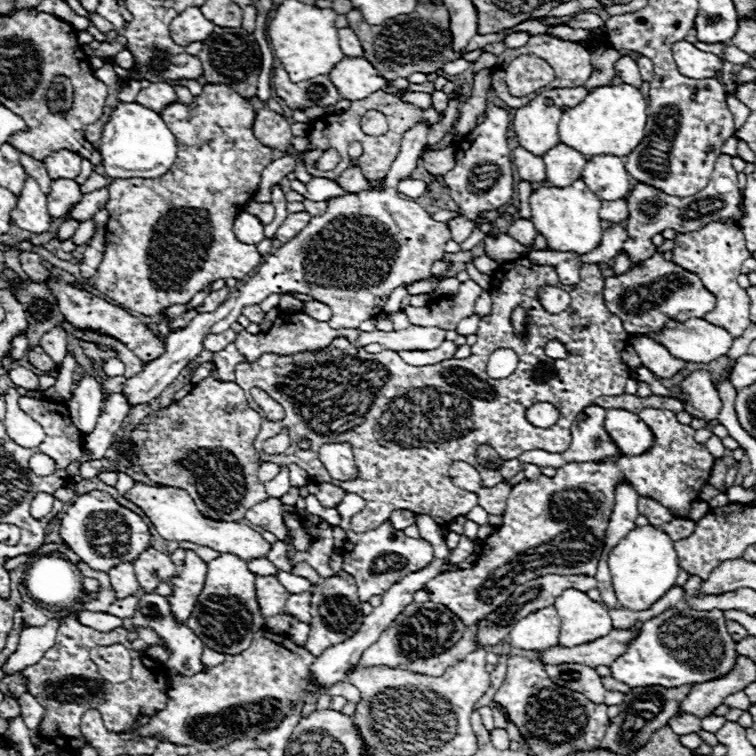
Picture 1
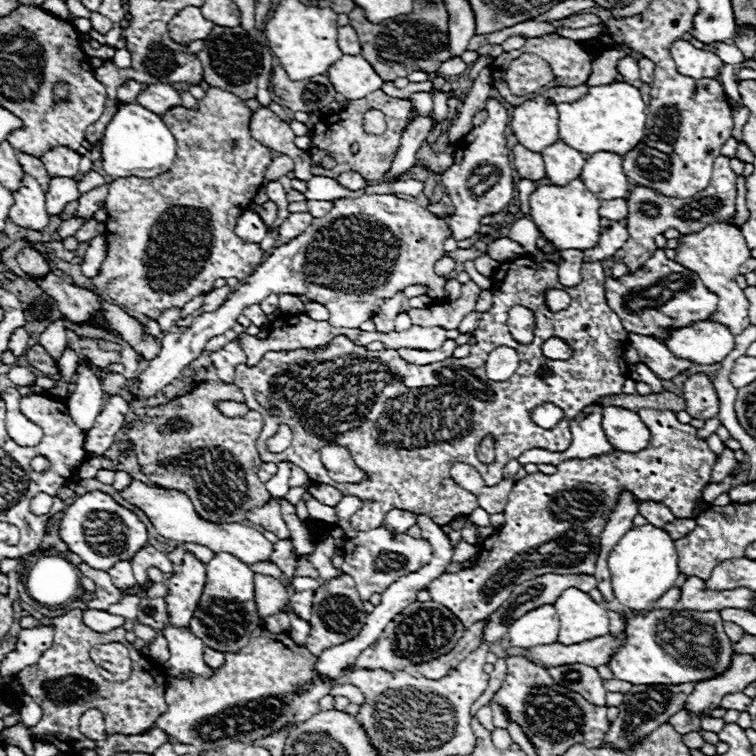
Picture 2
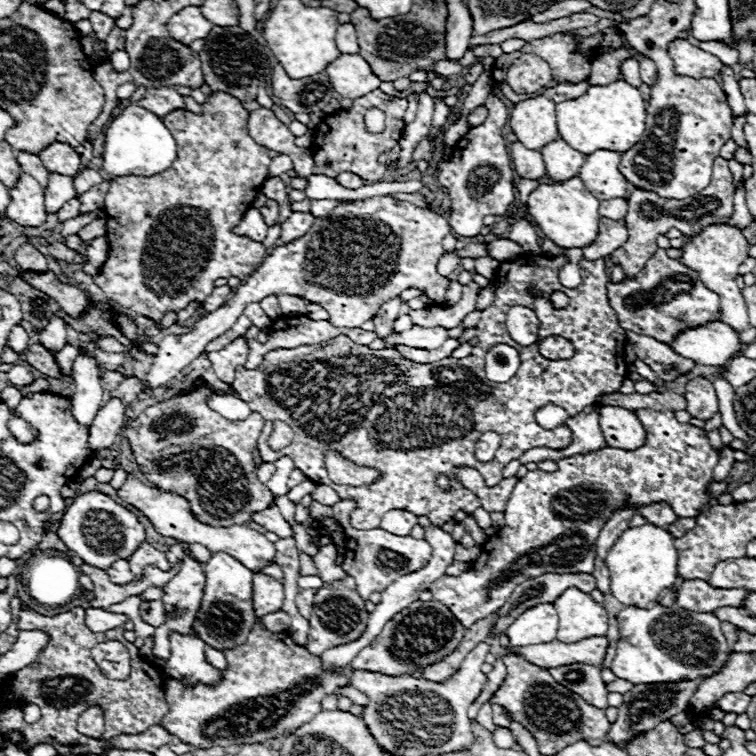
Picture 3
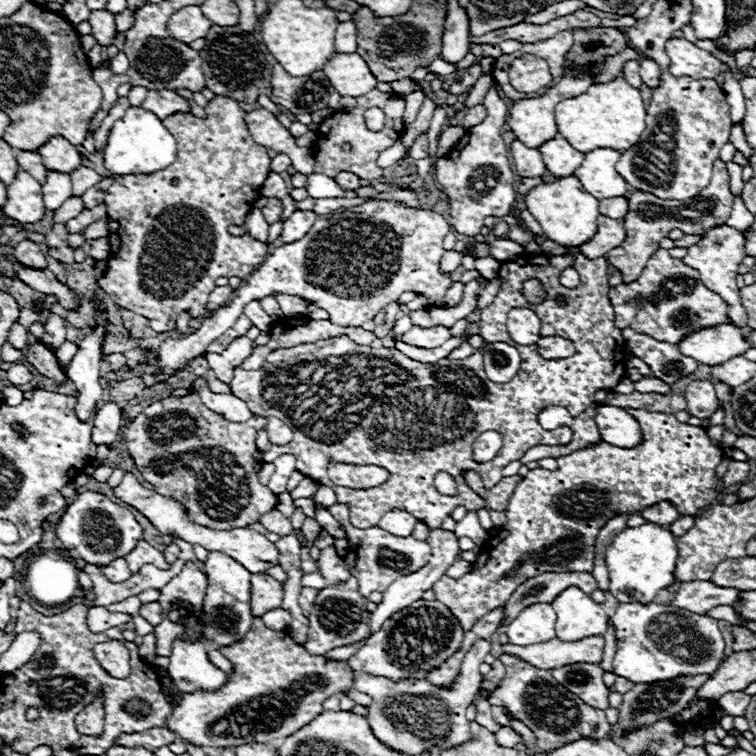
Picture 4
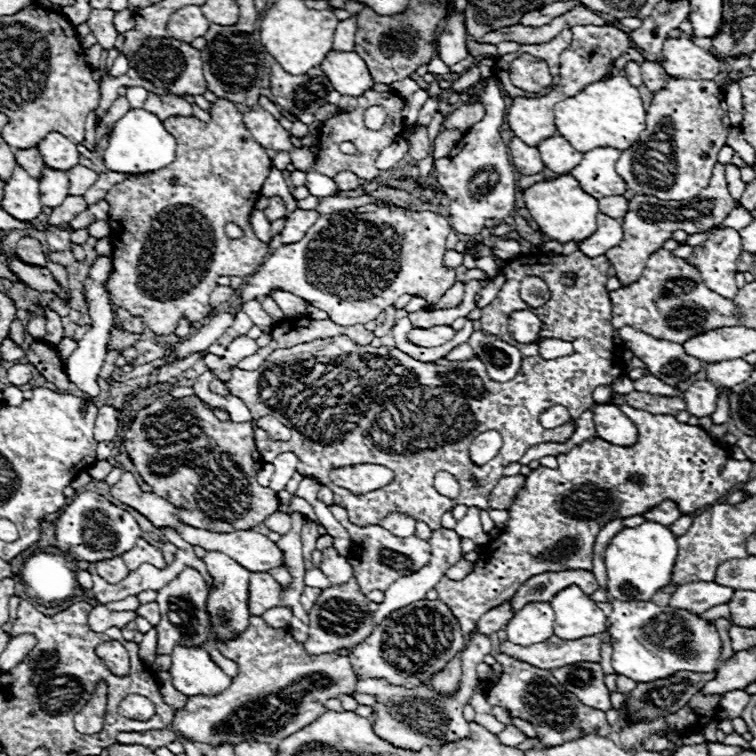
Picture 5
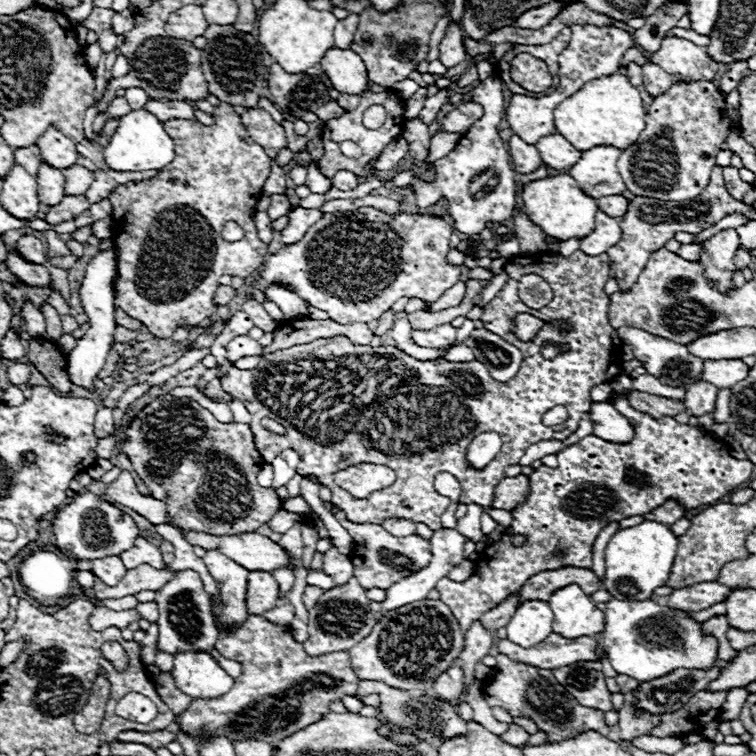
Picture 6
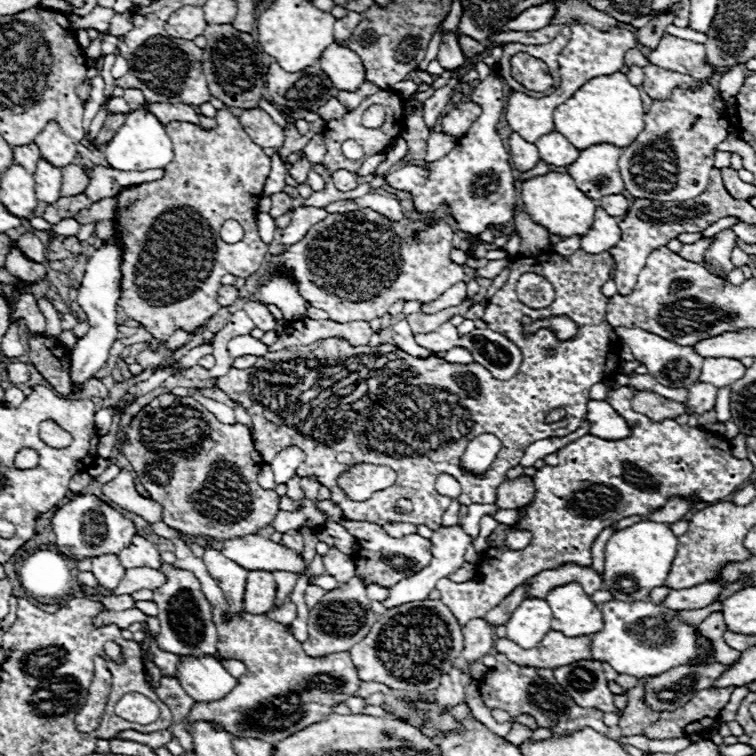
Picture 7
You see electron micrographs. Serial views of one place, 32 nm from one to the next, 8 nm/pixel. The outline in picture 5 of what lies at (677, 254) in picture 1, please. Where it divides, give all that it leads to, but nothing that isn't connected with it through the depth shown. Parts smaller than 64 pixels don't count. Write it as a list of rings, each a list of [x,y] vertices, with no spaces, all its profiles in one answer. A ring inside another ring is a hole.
[[[722,228],[712,232],[710,238],[696,248],[696,254],[690,262],[700,268],[704,282],[708,282],[708,288],[732,298],[738,290],[734,274],[740,252],[742,240],[738,230]]]

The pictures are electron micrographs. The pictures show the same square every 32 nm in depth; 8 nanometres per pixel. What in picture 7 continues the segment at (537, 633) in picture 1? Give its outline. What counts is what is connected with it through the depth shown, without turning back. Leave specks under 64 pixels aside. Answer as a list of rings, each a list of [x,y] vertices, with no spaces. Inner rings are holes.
[[[526,598],[512,612],[506,622],[506,638],[520,644],[522,648],[536,646],[550,630],[552,610],[546,600]]]

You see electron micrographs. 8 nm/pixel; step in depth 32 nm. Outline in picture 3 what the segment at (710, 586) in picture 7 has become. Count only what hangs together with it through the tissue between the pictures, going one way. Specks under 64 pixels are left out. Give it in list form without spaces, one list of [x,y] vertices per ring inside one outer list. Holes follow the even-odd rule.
[[[686,580],[676,594],[676,604],[690,612],[712,612],[720,606],[742,606],[748,590],[714,588],[706,580]]]

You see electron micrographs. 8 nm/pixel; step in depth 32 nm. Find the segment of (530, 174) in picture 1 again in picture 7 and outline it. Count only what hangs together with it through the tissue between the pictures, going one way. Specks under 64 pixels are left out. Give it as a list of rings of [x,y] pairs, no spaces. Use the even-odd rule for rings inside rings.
[[[512,132],[508,138],[508,148],[510,148],[510,156],[512,156],[512,164],[516,170],[526,172],[530,168],[536,166],[536,162],[540,160],[538,150],[532,142],[526,142],[520,134]]]

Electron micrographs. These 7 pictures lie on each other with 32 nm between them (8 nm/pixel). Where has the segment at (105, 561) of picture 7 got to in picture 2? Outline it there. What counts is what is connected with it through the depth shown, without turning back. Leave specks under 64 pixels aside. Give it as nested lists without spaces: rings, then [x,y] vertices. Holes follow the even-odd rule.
[[[120,560],[118,564],[114,564],[110,570],[108,570],[110,578],[112,578],[112,584],[118,586],[118,588],[128,588],[132,584],[136,584],[134,580],[134,574],[132,574],[132,566],[126,562],[126,560]]]

